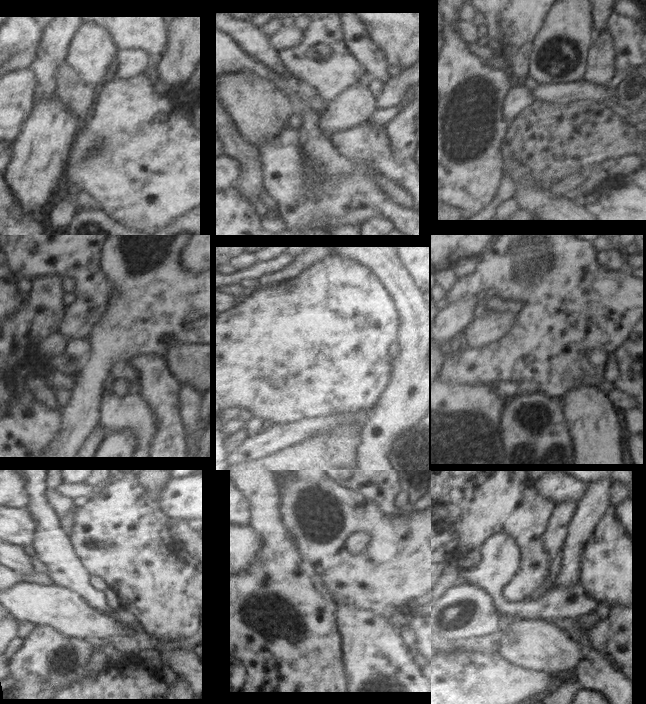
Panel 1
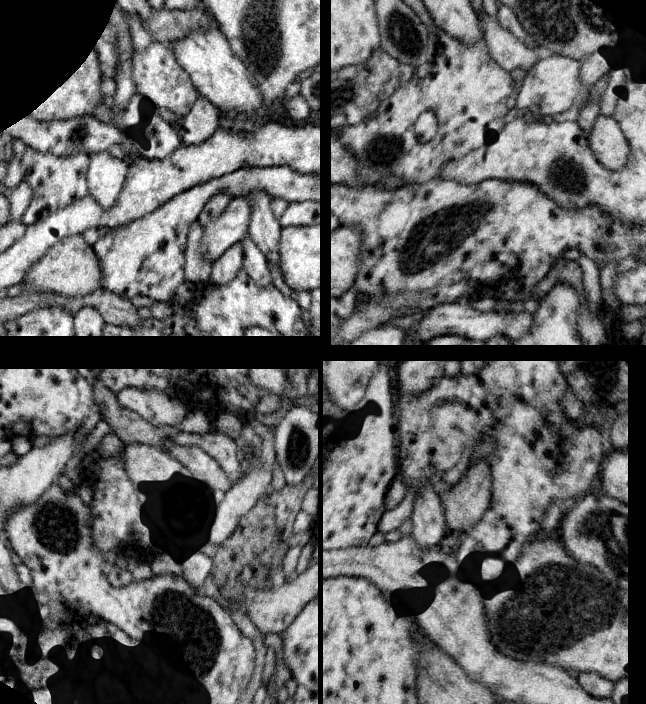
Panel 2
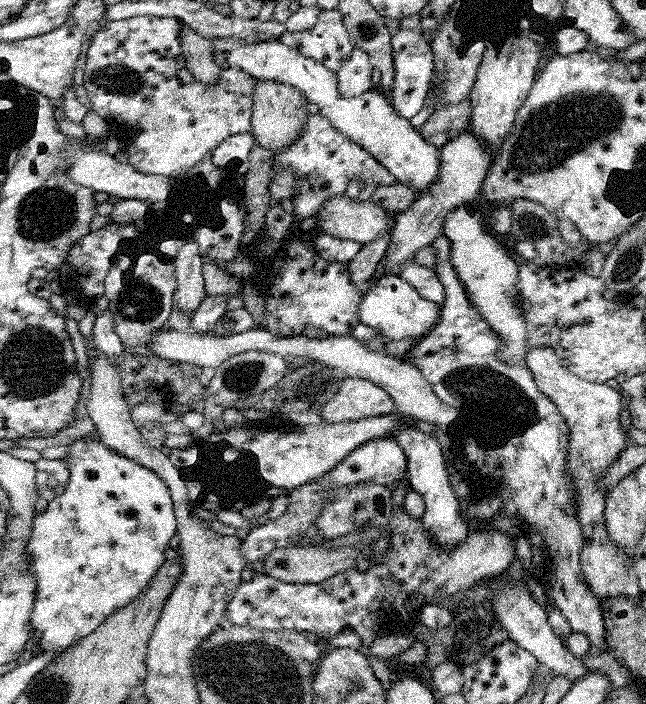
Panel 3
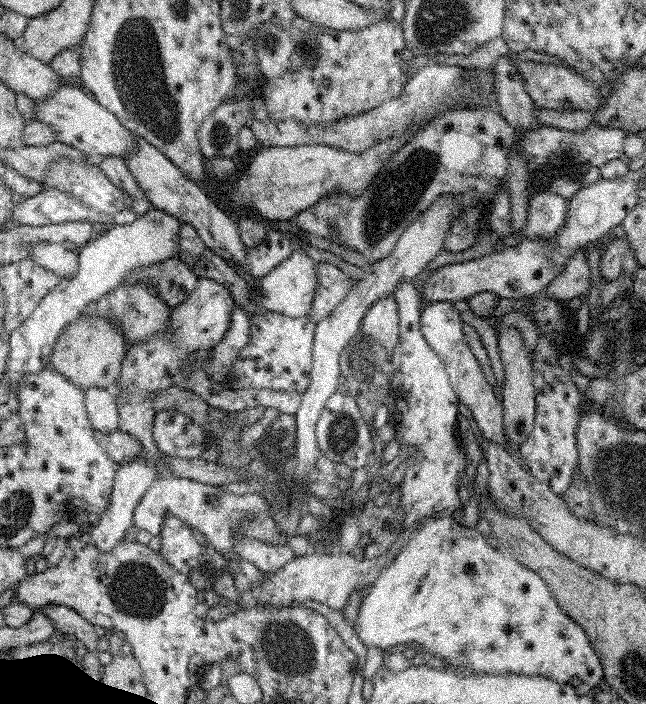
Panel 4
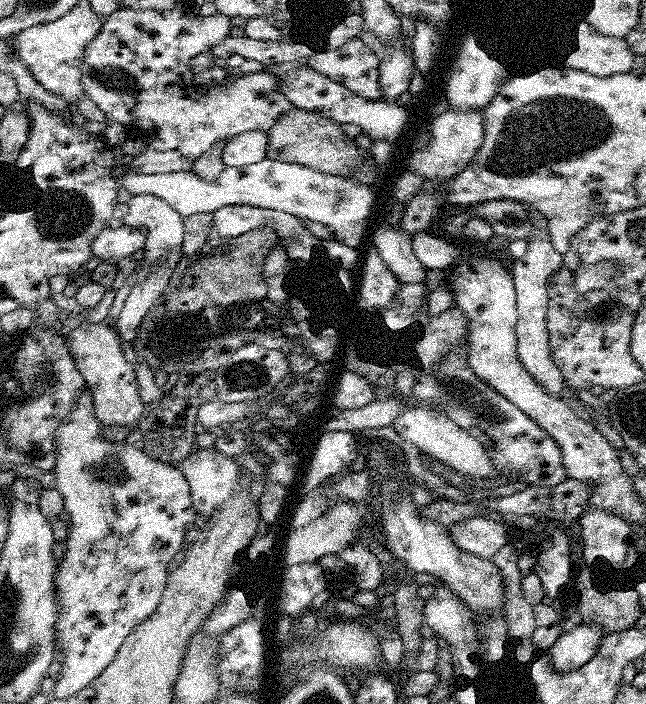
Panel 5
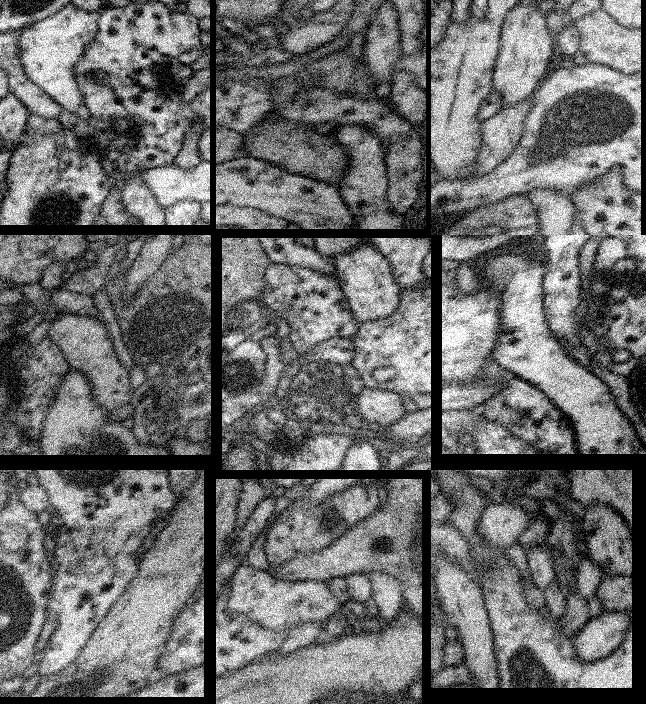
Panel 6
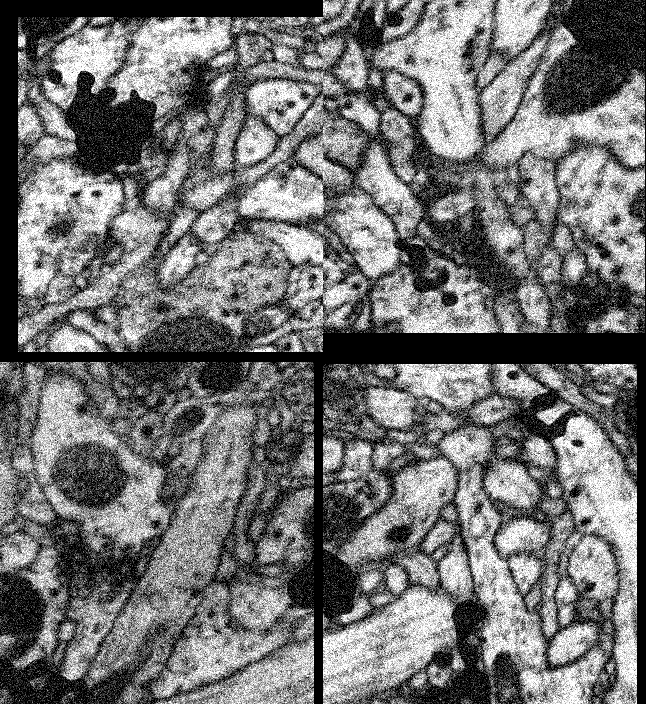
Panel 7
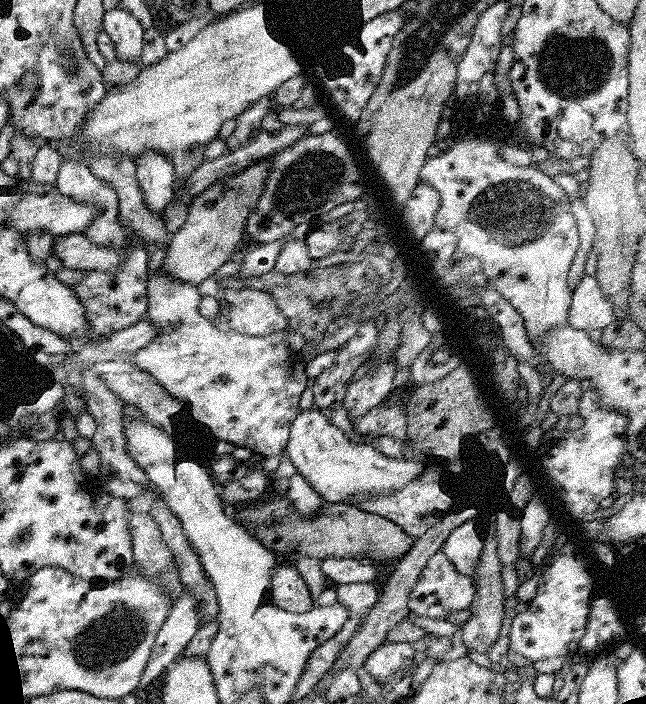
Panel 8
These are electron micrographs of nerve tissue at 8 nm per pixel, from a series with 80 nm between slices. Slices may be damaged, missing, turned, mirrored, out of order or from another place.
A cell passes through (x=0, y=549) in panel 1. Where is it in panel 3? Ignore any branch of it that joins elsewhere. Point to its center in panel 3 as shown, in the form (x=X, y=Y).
(x=30, y=378)

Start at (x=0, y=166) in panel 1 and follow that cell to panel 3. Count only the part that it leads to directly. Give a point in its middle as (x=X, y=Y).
(x=448, y=121)

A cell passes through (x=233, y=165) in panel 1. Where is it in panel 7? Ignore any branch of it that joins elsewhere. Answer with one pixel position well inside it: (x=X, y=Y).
(x=257, y=140)

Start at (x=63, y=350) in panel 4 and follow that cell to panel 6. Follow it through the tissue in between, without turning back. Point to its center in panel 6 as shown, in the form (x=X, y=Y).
(x=294, y=147)

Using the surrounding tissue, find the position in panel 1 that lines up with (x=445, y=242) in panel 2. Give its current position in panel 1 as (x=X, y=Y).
(x=276, y=631)

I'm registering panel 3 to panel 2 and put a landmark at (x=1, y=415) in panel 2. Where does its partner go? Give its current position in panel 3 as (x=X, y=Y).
(x=132, y=113)

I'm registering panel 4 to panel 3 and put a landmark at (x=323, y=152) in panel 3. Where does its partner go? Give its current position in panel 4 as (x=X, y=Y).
(x=134, y=317)

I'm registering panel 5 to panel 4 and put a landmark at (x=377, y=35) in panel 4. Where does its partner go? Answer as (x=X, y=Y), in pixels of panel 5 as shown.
(x=629, y=363)

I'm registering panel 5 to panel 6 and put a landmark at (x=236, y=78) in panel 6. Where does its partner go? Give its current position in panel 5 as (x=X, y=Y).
(x=266, y=73)

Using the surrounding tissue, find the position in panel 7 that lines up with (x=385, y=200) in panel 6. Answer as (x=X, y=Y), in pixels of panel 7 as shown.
(x=390, y=175)

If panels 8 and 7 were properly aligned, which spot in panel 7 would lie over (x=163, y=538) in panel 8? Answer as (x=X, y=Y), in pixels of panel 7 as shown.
(x=522, y=171)

